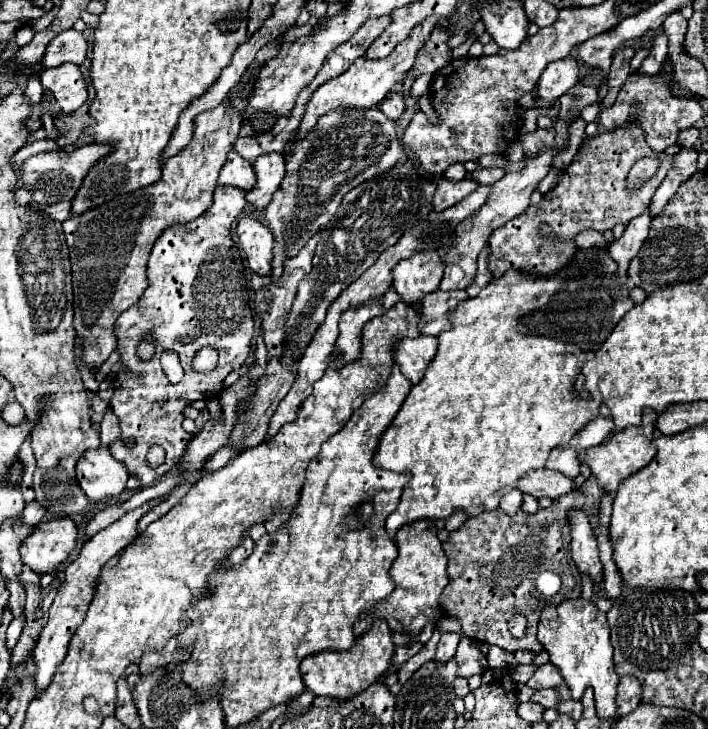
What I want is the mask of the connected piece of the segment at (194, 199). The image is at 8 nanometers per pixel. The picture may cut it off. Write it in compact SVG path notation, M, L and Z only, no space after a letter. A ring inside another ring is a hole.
M224 100L218 108L206 110L196 118L196 130L192 142L182 150L178 156L170 158L162 168L162 178L156 184L150 184L146 188L140 188L136 192L130 192L126 196L114 198L110 202L104 202L102 206L96 206L84 214L70 216L62 226L66 234L66 242L70 248L70 262L72 262L72 284L74 284L74 330L82 342L82 356L84 366L90 370L98 370L112 350L116 348L118 340L114 334L114 322L118 316L128 310L130 306L138 304L138 298L148 288L146 278L146 264L150 250L156 242L156 238L166 230L166 226L174 226L180 222L190 222L198 218L204 210L212 204L212 194L216 188L216 178L226 162L228 152L232 150L238 132L242 128L242 116L234 112L228 100Z

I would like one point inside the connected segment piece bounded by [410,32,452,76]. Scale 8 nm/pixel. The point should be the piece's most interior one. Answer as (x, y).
(435, 54)

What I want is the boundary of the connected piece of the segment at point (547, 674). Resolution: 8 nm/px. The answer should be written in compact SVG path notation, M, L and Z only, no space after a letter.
M548 662L532 674L532 678L526 682L526 686L532 690L542 690L542 688L556 688L560 682L562 682L562 676L560 676L558 668Z

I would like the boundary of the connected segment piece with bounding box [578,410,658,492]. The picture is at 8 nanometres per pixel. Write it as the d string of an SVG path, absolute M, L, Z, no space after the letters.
M644 410L642 414L642 424L640 426L628 426L626 430L616 432L608 442L604 442L602 446L594 446L584 450L578 460L580 464L588 464L592 474L596 476L596 482L602 490L606 492L616 492L620 482L630 478L632 474L636 474L638 470L642 470L644 466L650 464L650 460L656 456L656 446L654 442L654 422L656 422L658 414L654 410Z

